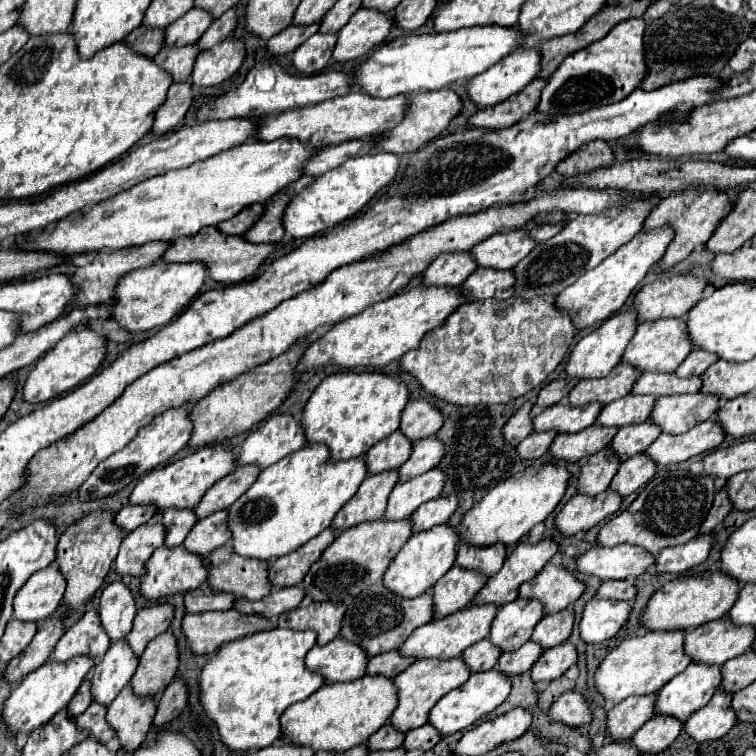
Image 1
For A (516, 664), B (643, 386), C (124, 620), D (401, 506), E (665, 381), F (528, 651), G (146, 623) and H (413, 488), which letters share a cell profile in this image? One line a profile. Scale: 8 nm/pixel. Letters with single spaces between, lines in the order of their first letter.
A F
B E
C
D H
G

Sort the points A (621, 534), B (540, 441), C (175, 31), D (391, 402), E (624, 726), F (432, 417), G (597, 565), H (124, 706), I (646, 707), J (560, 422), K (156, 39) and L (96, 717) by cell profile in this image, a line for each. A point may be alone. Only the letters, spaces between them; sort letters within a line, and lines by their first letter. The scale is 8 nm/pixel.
A
B
C
D
E I
F
G
H
J
K
L

